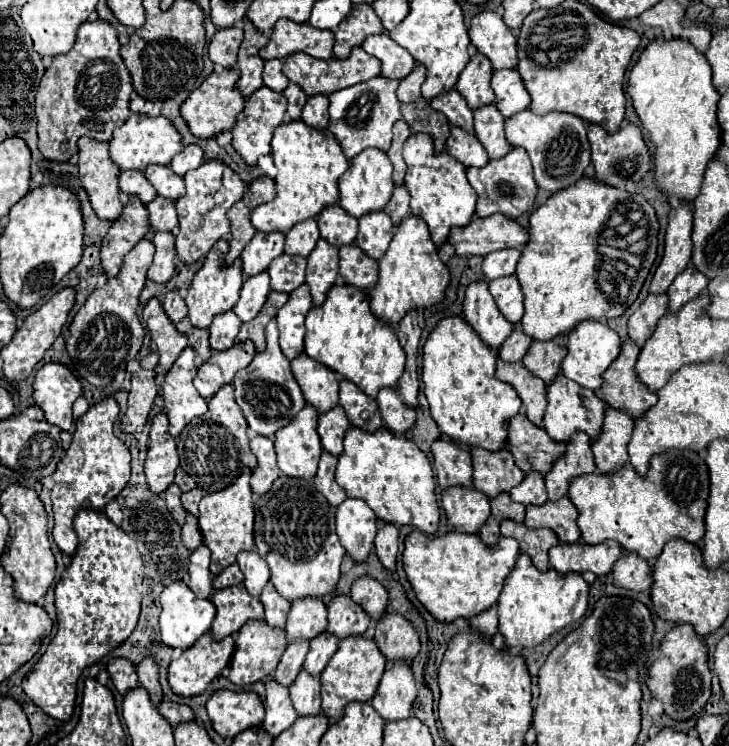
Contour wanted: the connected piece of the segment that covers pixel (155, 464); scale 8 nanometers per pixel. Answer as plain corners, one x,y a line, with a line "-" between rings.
158,413
152,419
148,457
144,465
146,481
152,493
162,493
174,481
178,463
176,439
168,433
168,417
166,413

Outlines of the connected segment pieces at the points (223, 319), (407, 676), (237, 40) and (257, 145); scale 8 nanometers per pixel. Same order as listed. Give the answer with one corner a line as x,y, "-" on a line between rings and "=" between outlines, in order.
226,311
226,313
216,315
210,325
210,347
218,349
218,351
232,347
236,341
240,323
242,321
236,317
234,311
=
402,659
384,671
376,695
372,699
372,707
386,721
406,719
410,717
414,699
416,699
416,683
412,665
406,659
=
224,27
218,29
216,35
212,37
210,45
208,45
208,55
214,63
222,65
222,67
234,67
236,65
236,55
238,55
238,47
242,43
242,27
=
260,87
258,91
254,91
248,99
246,99
246,107
240,113
234,129
232,129
232,145
234,149
242,155
242,159
250,165
254,165
258,161
260,155
270,153
270,139
272,139
272,131
276,125
280,125
284,121
284,113
286,113
286,101
282,93
274,93
268,87

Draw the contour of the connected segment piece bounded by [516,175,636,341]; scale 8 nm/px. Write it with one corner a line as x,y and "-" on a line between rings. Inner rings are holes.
584,175
574,185
552,193
530,215
530,241
522,247
522,257
516,267
526,309
520,323
526,335
546,341
570,331
588,317
596,321
618,317
624,313
624,305
632,305
636,301
636,297
632,297
630,303
616,303
628,301
630,291
624,291
624,295
614,299
606,289
602,291
596,281
596,261
600,261
596,245
600,229
604,229
604,221
608,221
616,201
622,201
624,197
628,197
628,191
604,185

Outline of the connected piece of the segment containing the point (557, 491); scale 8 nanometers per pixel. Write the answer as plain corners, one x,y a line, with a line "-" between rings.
576,431
568,443
568,449
552,463
552,469
544,475
548,499
556,501
568,493
568,481
576,475
594,471
594,457
590,449
590,437
584,431

